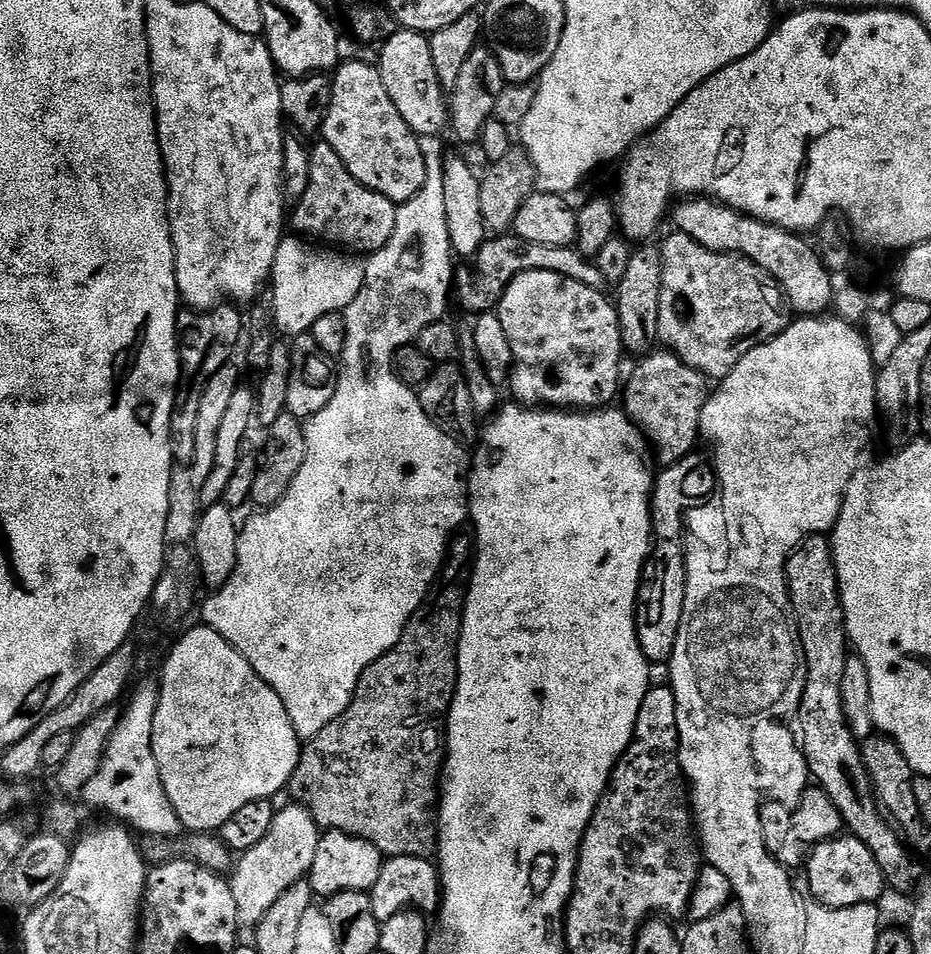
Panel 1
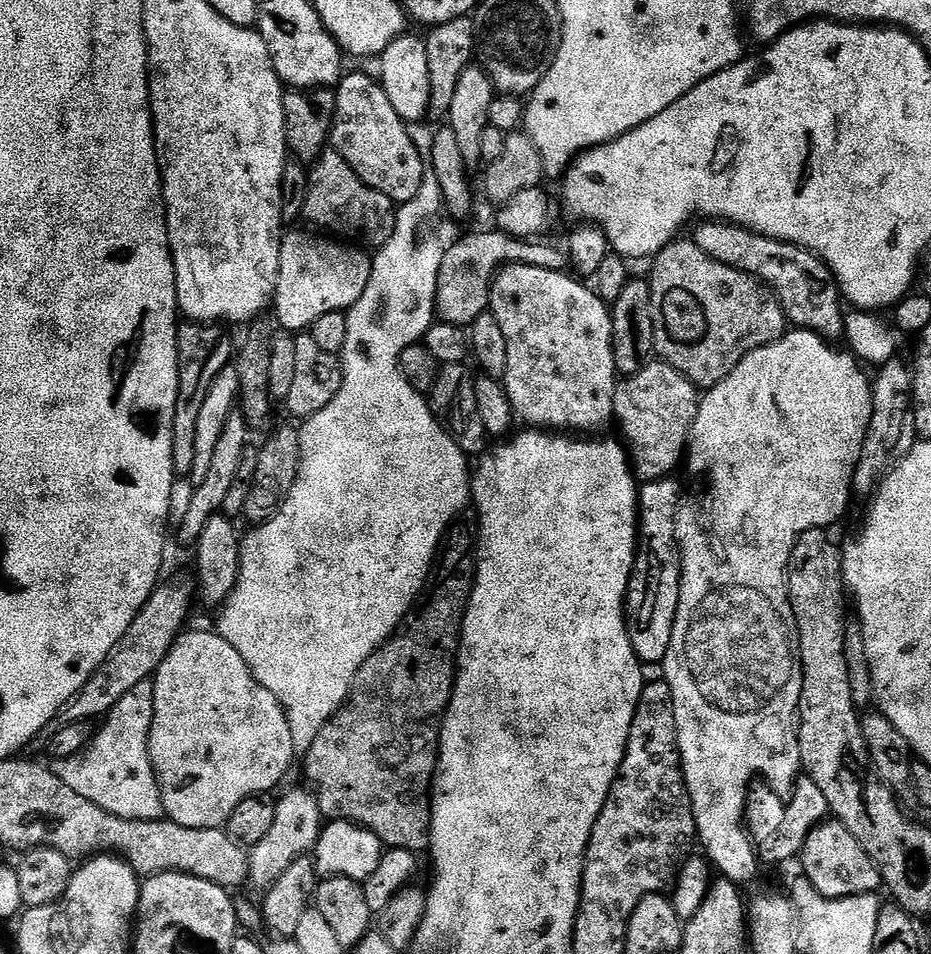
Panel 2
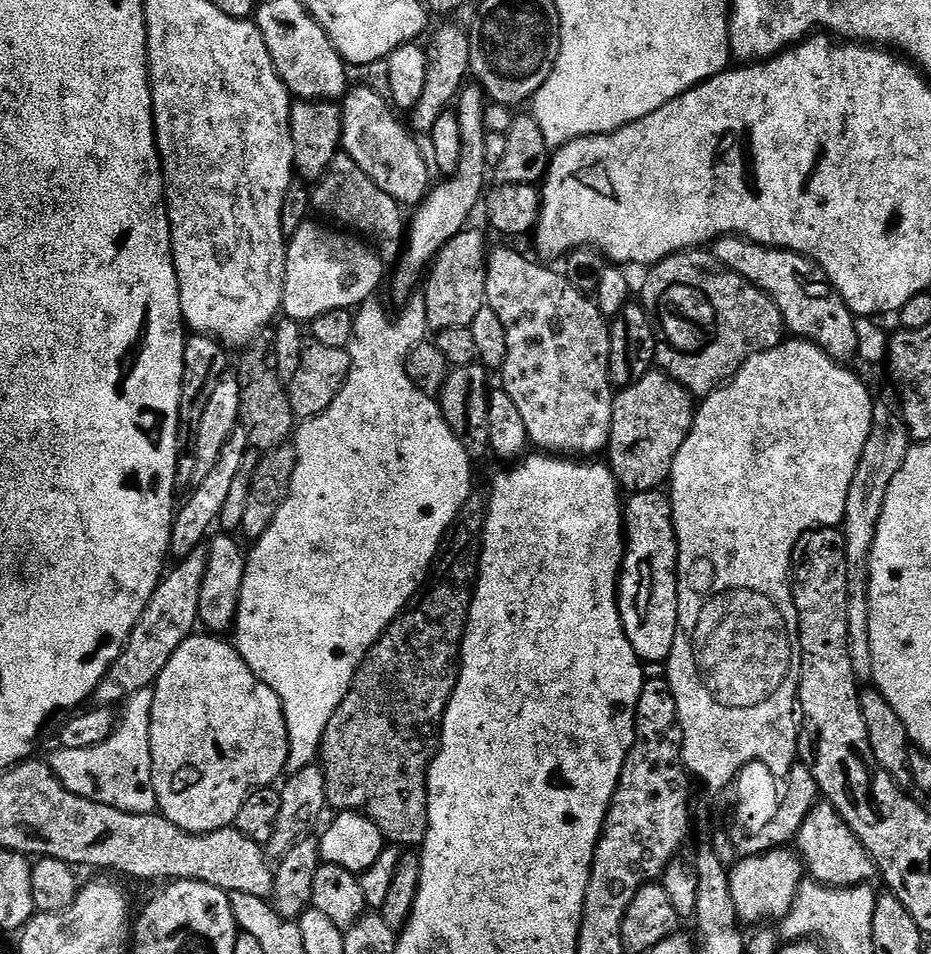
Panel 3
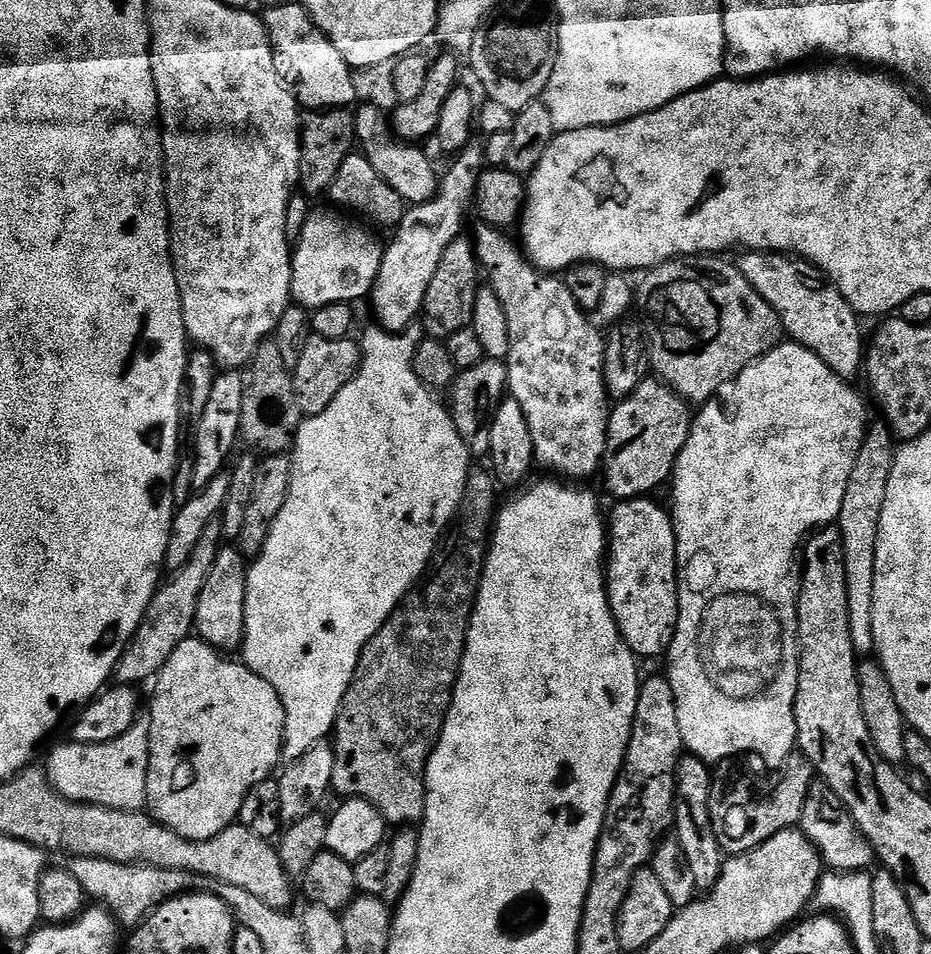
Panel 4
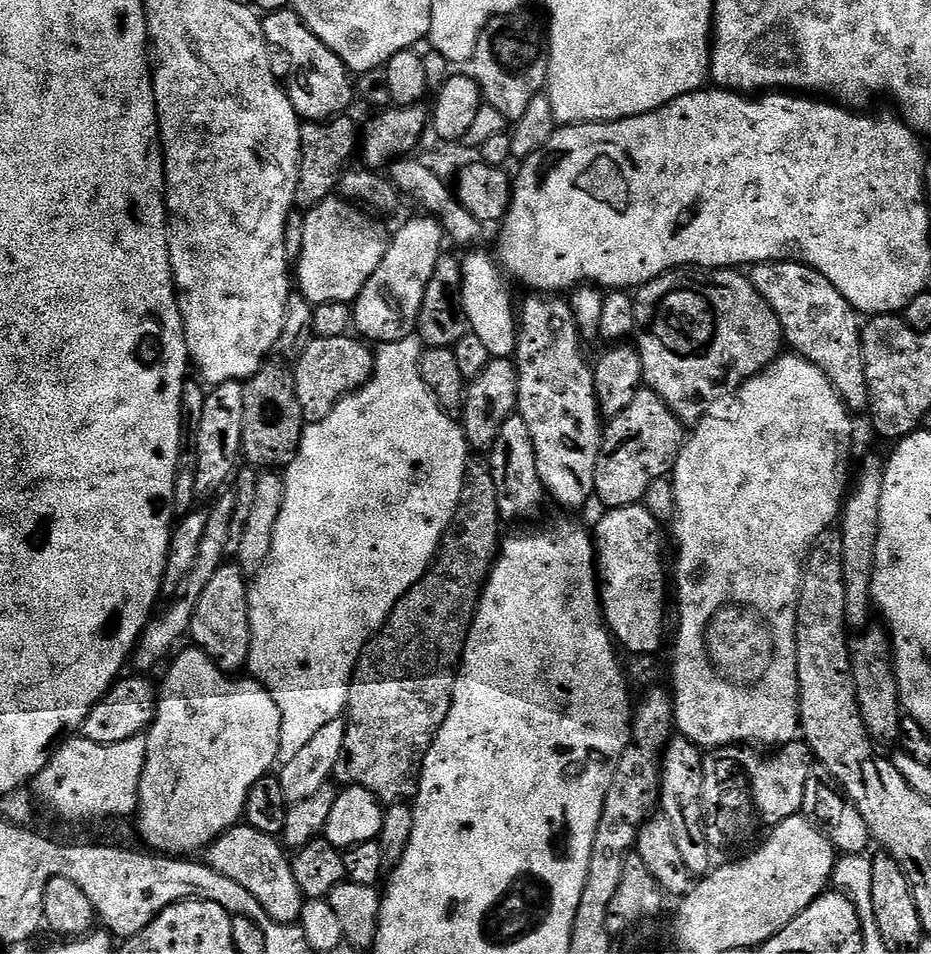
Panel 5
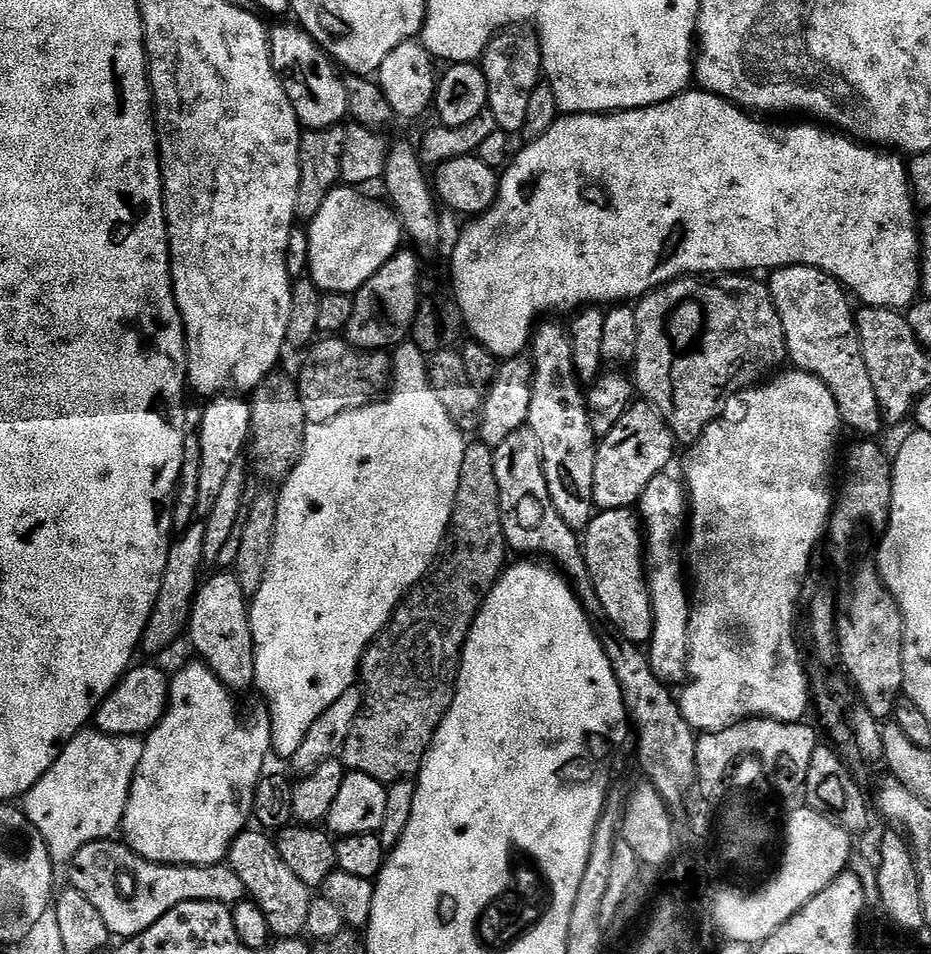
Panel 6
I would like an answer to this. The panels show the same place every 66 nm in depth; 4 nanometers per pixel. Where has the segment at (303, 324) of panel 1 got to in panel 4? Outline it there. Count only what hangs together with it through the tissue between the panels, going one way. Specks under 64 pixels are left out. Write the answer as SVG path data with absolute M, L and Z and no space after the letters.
M309 211L302 228L299 240L294 244L292 254L292 300L305 310L315 310L322 306L330 306L334 302L352 304L371 293L376 275L380 269L380 259L384 256L384 248L370 233L367 227L359 228L351 224L343 215L332 212Z

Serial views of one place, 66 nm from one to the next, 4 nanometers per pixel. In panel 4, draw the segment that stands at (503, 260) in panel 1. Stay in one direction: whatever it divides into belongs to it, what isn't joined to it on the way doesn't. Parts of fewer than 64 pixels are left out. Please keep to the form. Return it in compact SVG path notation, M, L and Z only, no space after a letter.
M461 238L450 242L450 246L446 246L446 251L442 253L442 262L438 262L438 270L430 282L430 290L426 290L424 295L422 328L431 339L446 342L450 334L458 334L458 330L469 327L472 319L470 301L479 280L481 283L482 269L476 259L476 249L471 239Z

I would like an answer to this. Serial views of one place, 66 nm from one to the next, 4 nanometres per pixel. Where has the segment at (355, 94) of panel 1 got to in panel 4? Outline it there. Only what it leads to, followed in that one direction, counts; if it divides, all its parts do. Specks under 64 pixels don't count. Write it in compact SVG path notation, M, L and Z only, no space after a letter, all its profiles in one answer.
M361 103L355 109L356 117L356 138L362 155L382 174L382 182L386 186L398 190L398 194L404 199L405 205L411 206L421 204L436 196L438 187L438 172L432 169L432 160L420 146L413 146L398 142L395 135L390 131L389 117L382 109L376 109L372 105Z

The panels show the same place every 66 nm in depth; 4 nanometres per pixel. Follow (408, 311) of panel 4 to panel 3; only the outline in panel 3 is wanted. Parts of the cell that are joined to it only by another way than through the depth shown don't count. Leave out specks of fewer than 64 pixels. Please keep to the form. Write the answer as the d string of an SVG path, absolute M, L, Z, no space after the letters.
M475 82L465 83L456 97L454 111L462 133L462 155L458 157L458 170L452 176L441 179L441 184L437 188L435 185L429 191L422 203L413 211L416 213L413 216L411 213L407 221L406 239L403 241L404 253L400 256L396 277L392 280L392 292L400 302L407 301L417 291L416 283L419 280L421 283L422 277L429 271L442 246L446 246L446 242L450 242L454 234L469 227L468 219L485 195L486 185L489 183L488 176L490 180L490 166L486 162L486 138L489 130L484 121L488 106L489 101L485 97L484 89Z

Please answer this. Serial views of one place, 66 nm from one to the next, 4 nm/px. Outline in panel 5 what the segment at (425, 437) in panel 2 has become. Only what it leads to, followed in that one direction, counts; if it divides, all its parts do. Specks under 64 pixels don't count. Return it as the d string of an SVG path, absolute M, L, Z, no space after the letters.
M416 334L408 336L402 342L379 345L375 349L376 365L371 380L338 400L334 410L330 410L330 414L326 414L322 422L305 427L297 456L283 473L284 501L278 514L278 526L274 530L274 546L270 550L270 558L255 573L248 589L252 649L246 665L247 671L252 671L249 673L263 684L274 702L278 702L278 710L282 710L281 765L291 762L309 744L310 738L314 738L314 734L322 730L322 726L345 715L348 707L348 684L352 680L362 650L384 627L397 602L428 573L428 567L434 563L436 554L440 551L444 531L454 518L456 507L460 505L464 475L467 474L470 463L468 439L464 437L463 427L457 421L456 424L452 421L455 419L441 408L440 403L432 397L432 391L428 389L426 382L422 382L420 355L424 350L425 346Z

